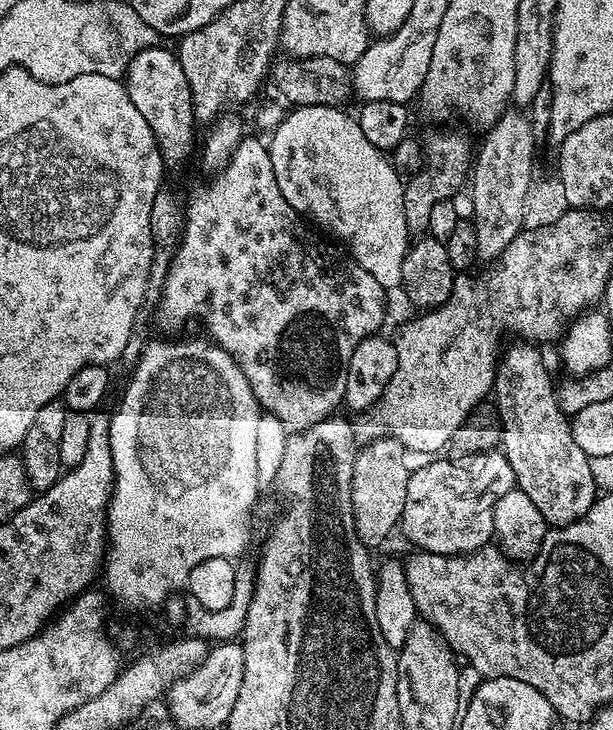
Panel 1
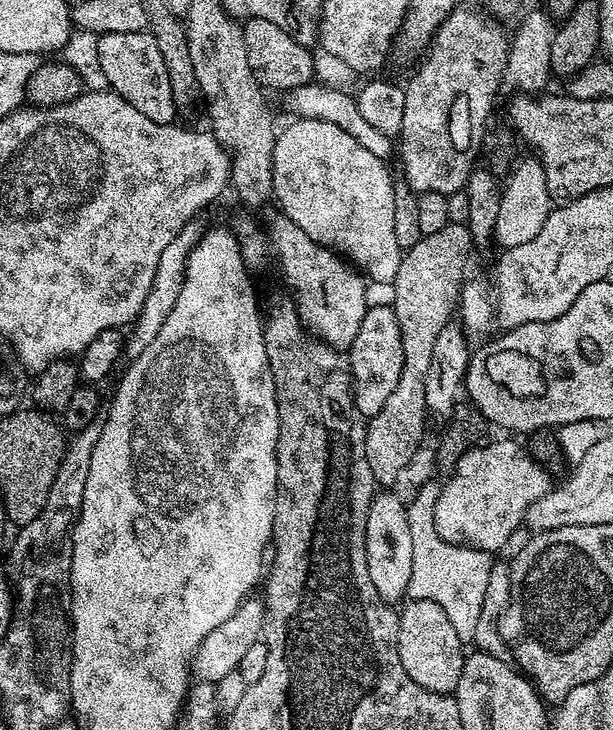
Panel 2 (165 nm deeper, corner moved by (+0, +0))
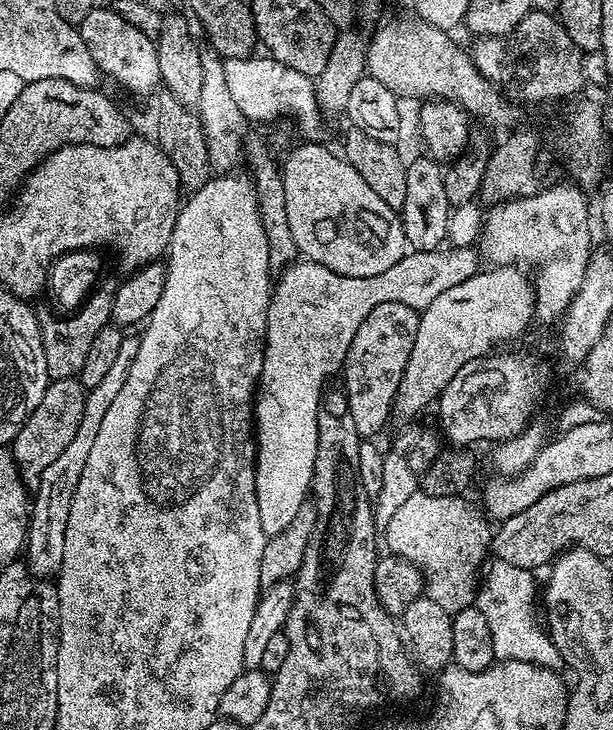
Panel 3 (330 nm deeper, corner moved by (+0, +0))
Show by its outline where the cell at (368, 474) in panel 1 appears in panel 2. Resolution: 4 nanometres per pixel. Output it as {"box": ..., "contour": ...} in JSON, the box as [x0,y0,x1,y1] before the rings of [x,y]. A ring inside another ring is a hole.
{"box":[366,223,474,486],"contour":[[[448,223],[438,234],[421,236],[420,241],[400,257],[398,274],[390,285],[393,296],[390,307],[398,318],[398,330],[402,330],[402,375],[398,386],[394,386],[394,394],[386,398],[382,410],[366,424],[366,458],[377,485],[392,486],[420,448],[424,415],[430,412],[426,402],[426,376],[438,334],[443,327],[451,325],[457,315],[460,294],[466,283],[464,271],[472,251],[474,245],[468,225]]]}

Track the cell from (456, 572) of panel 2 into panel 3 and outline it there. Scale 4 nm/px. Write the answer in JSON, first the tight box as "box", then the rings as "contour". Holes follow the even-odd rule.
{"box":[384,491,491,614],"contour":[[[418,491],[397,509],[384,531],[387,549],[420,570],[427,599],[453,614],[475,603],[484,560],[491,549],[491,523],[483,511],[476,510],[467,500]]]}

